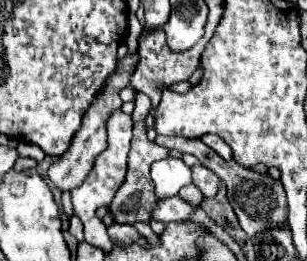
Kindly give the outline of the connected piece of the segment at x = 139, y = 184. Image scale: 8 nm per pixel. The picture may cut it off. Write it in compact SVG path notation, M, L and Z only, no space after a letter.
M137 93L135 97L135 111L133 111L133 139L131 139L131 151L129 151L129 169L127 169L127 177L125 177L125 183L119 187L119 191L115 193L115 199L113 203L109 205L109 211L113 213L113 219L115 223L125 223L125 225L131 225L131 223L137 223L137 221L143 221L143 223L149 223L151 221L151 211L153 211L153 205L155 205L155 193L153 193L153 181L149 177L149 167L151 163L159 161L159 159L167 159L169 157L169 149L157 145L155 141L149 141L147 137L147 127L145 127L145 119L151 111L149 107L149 97L143 95L143 93Z

